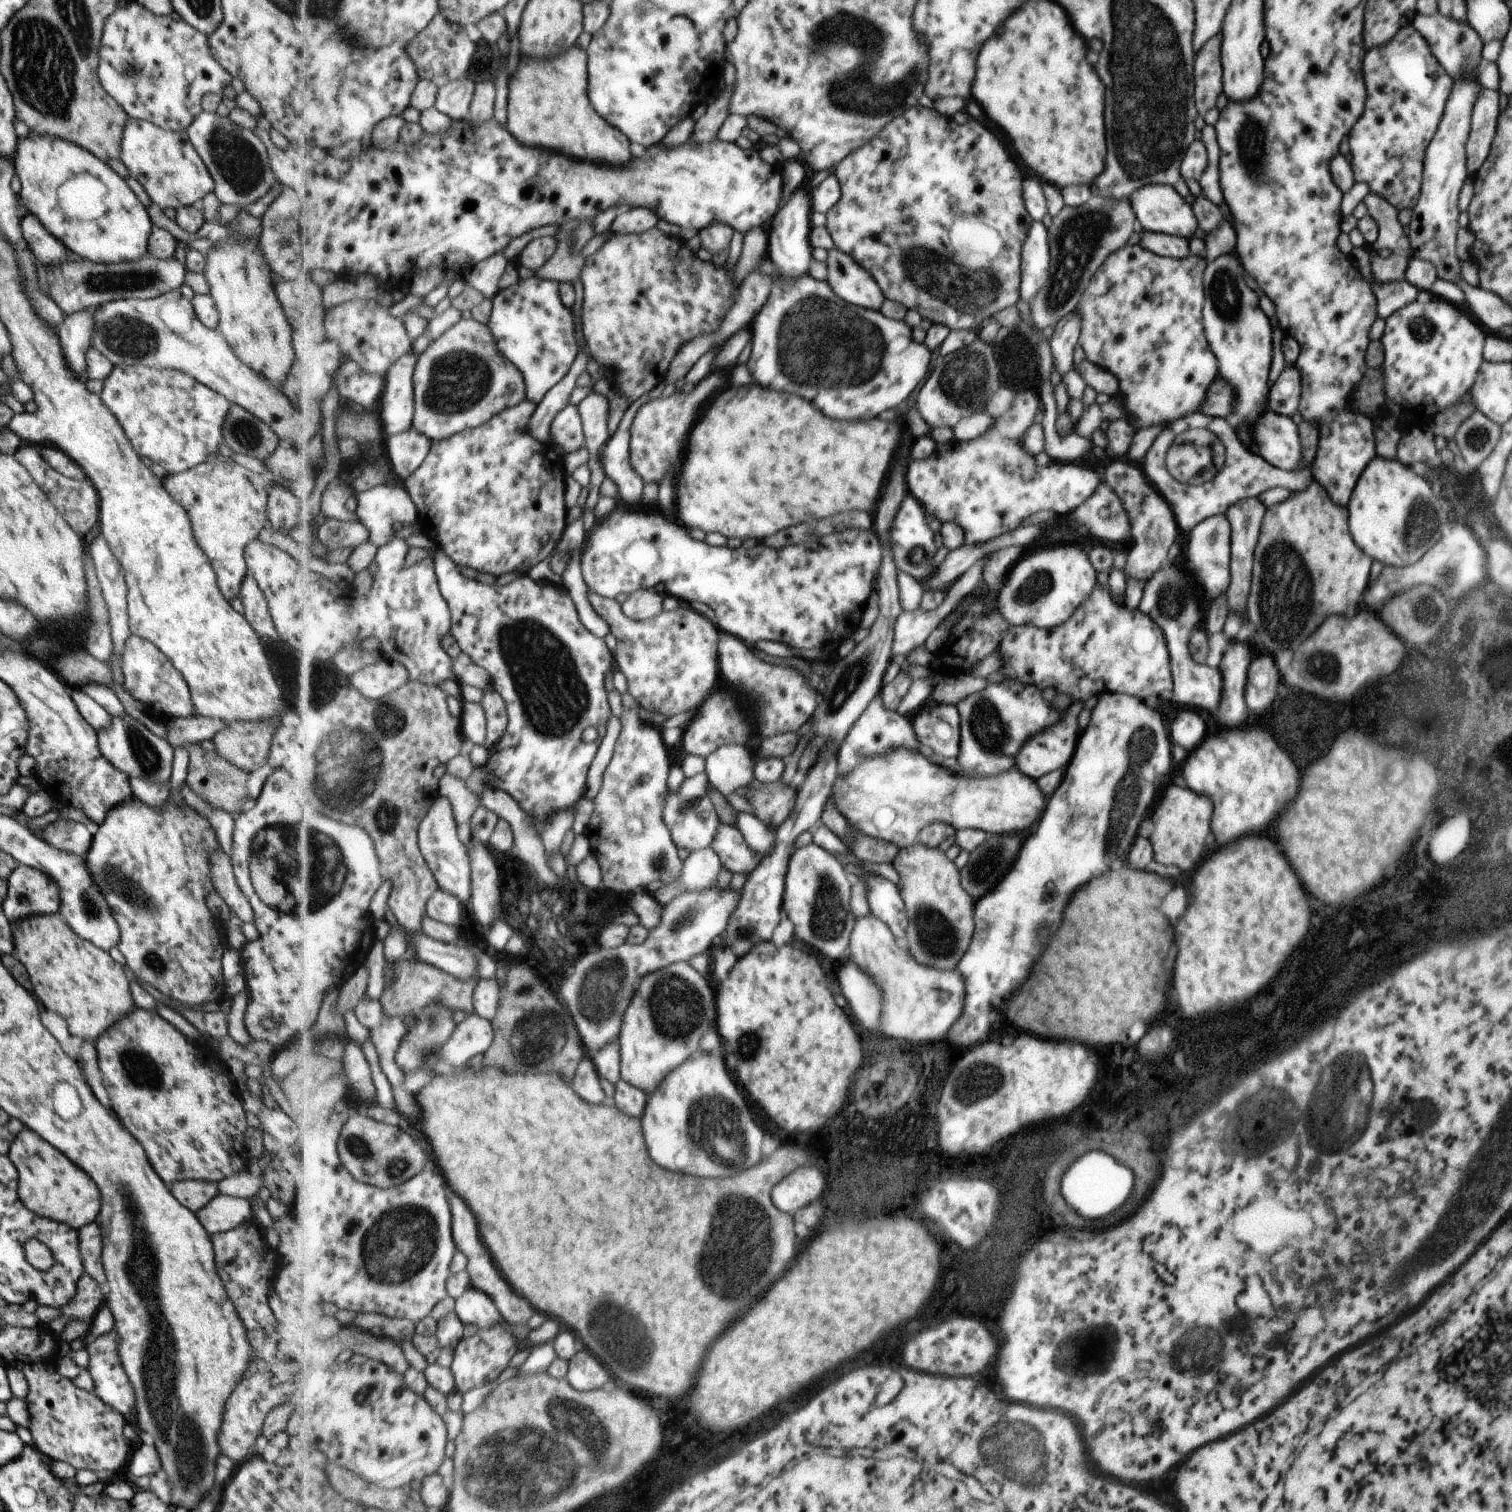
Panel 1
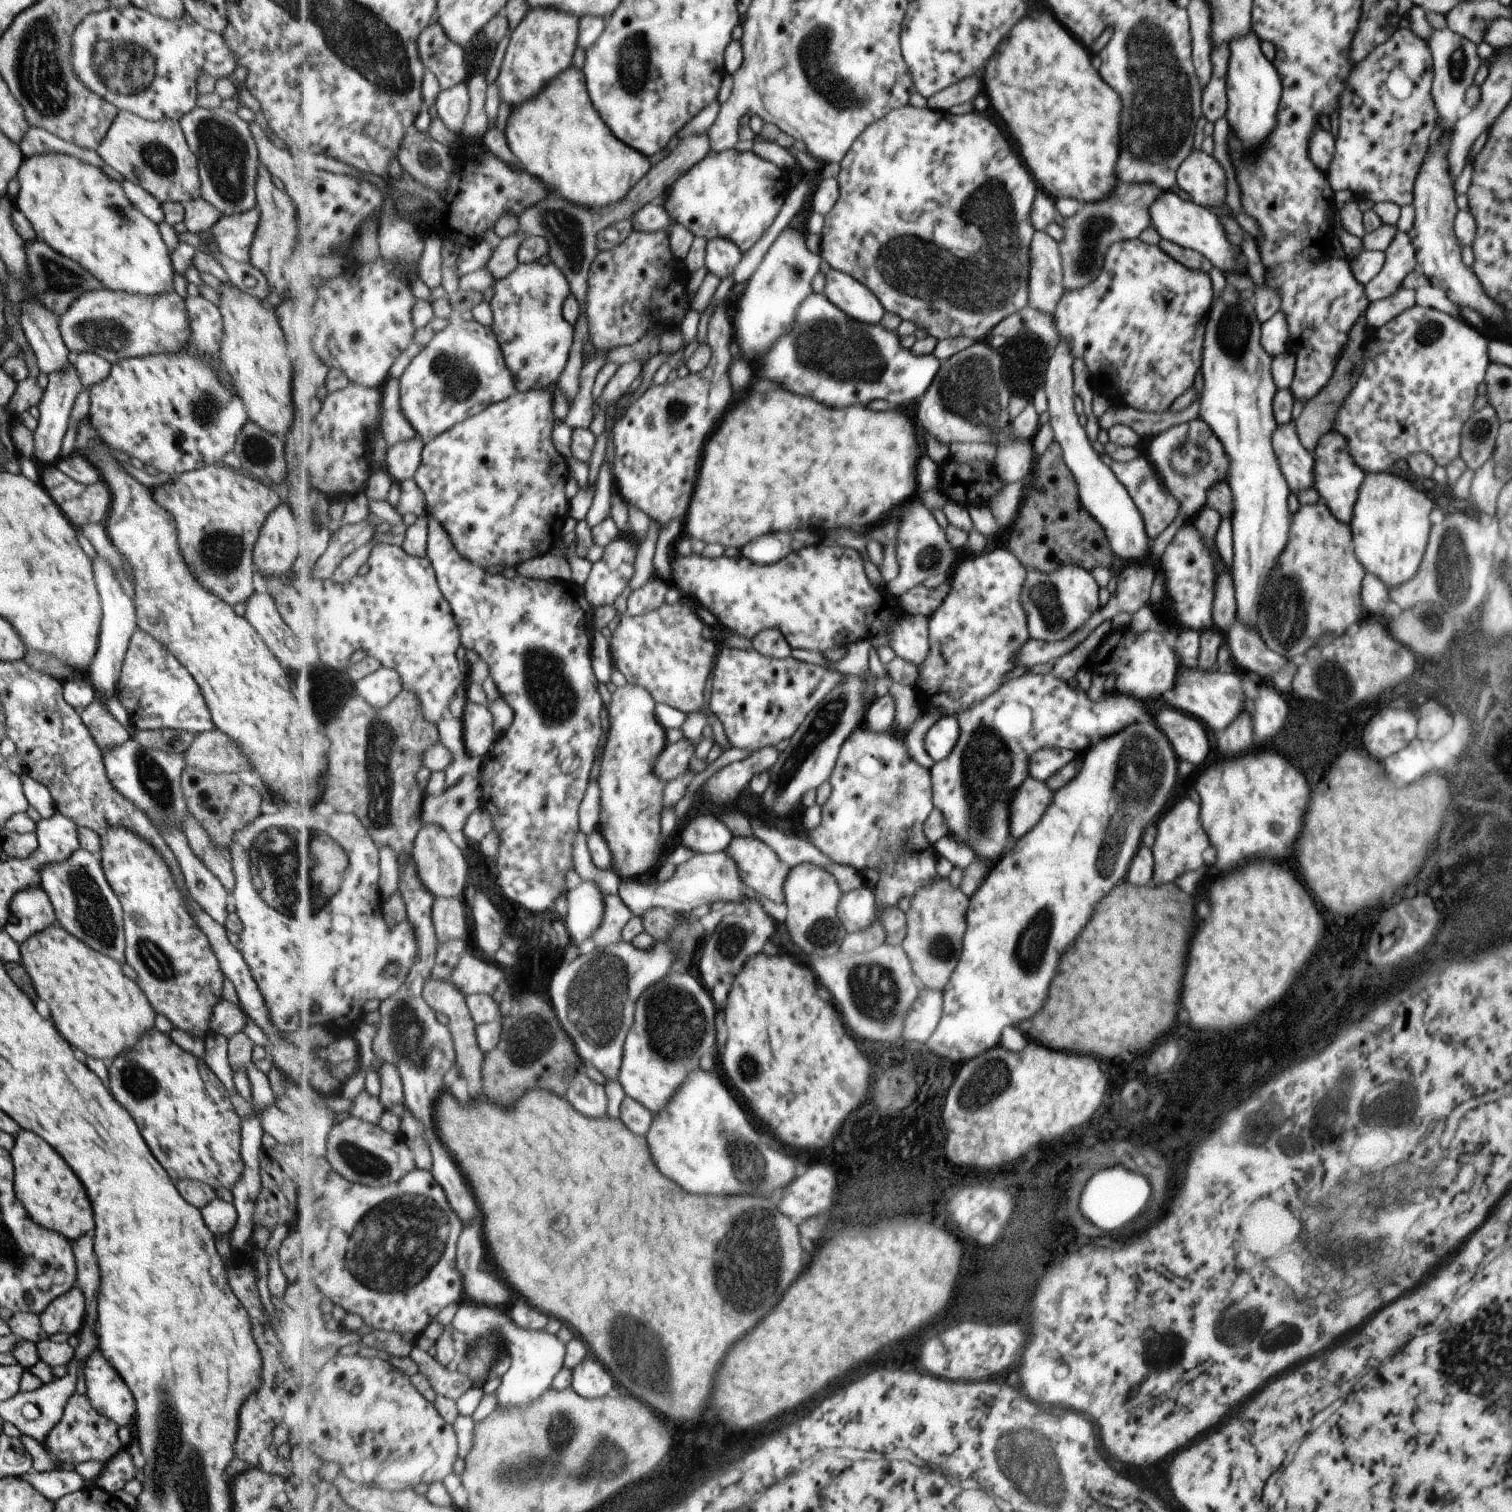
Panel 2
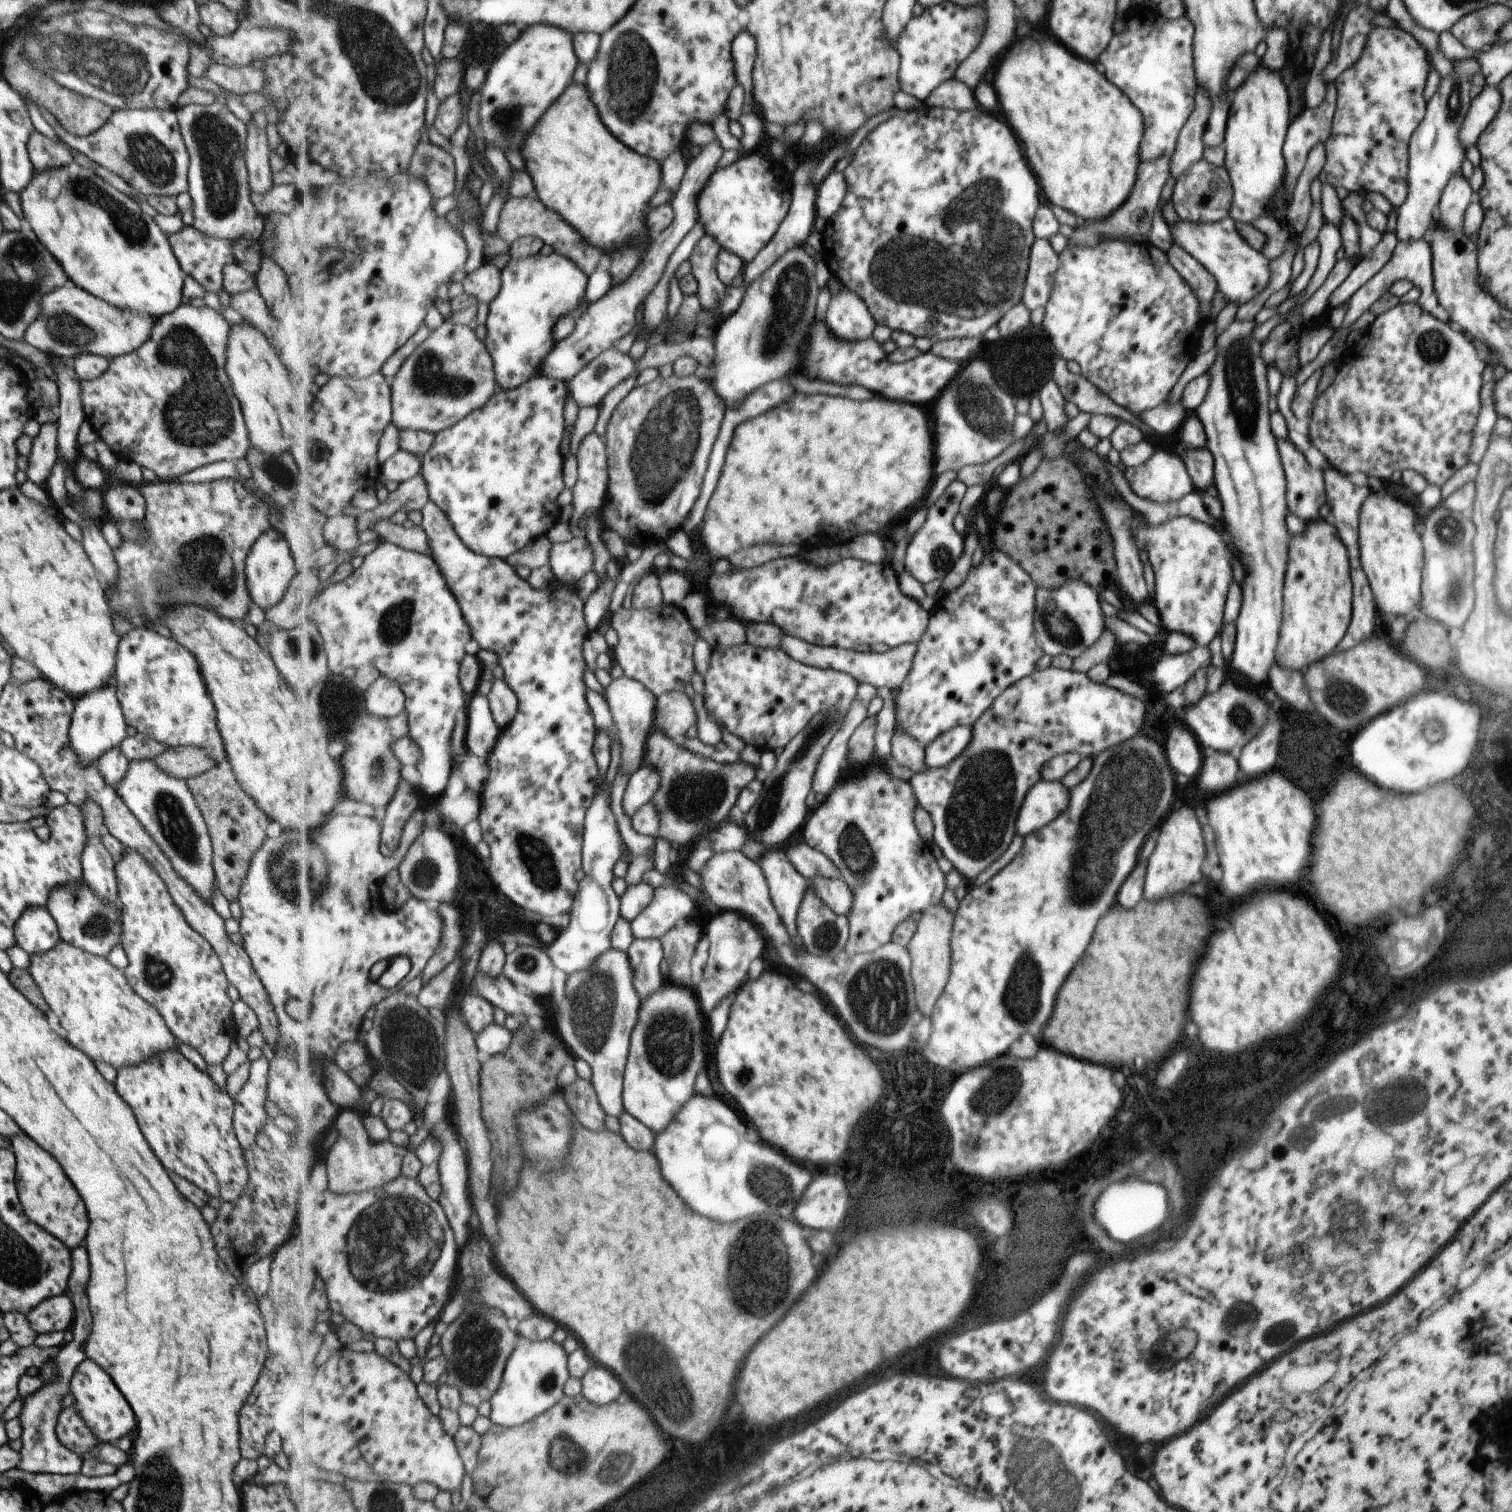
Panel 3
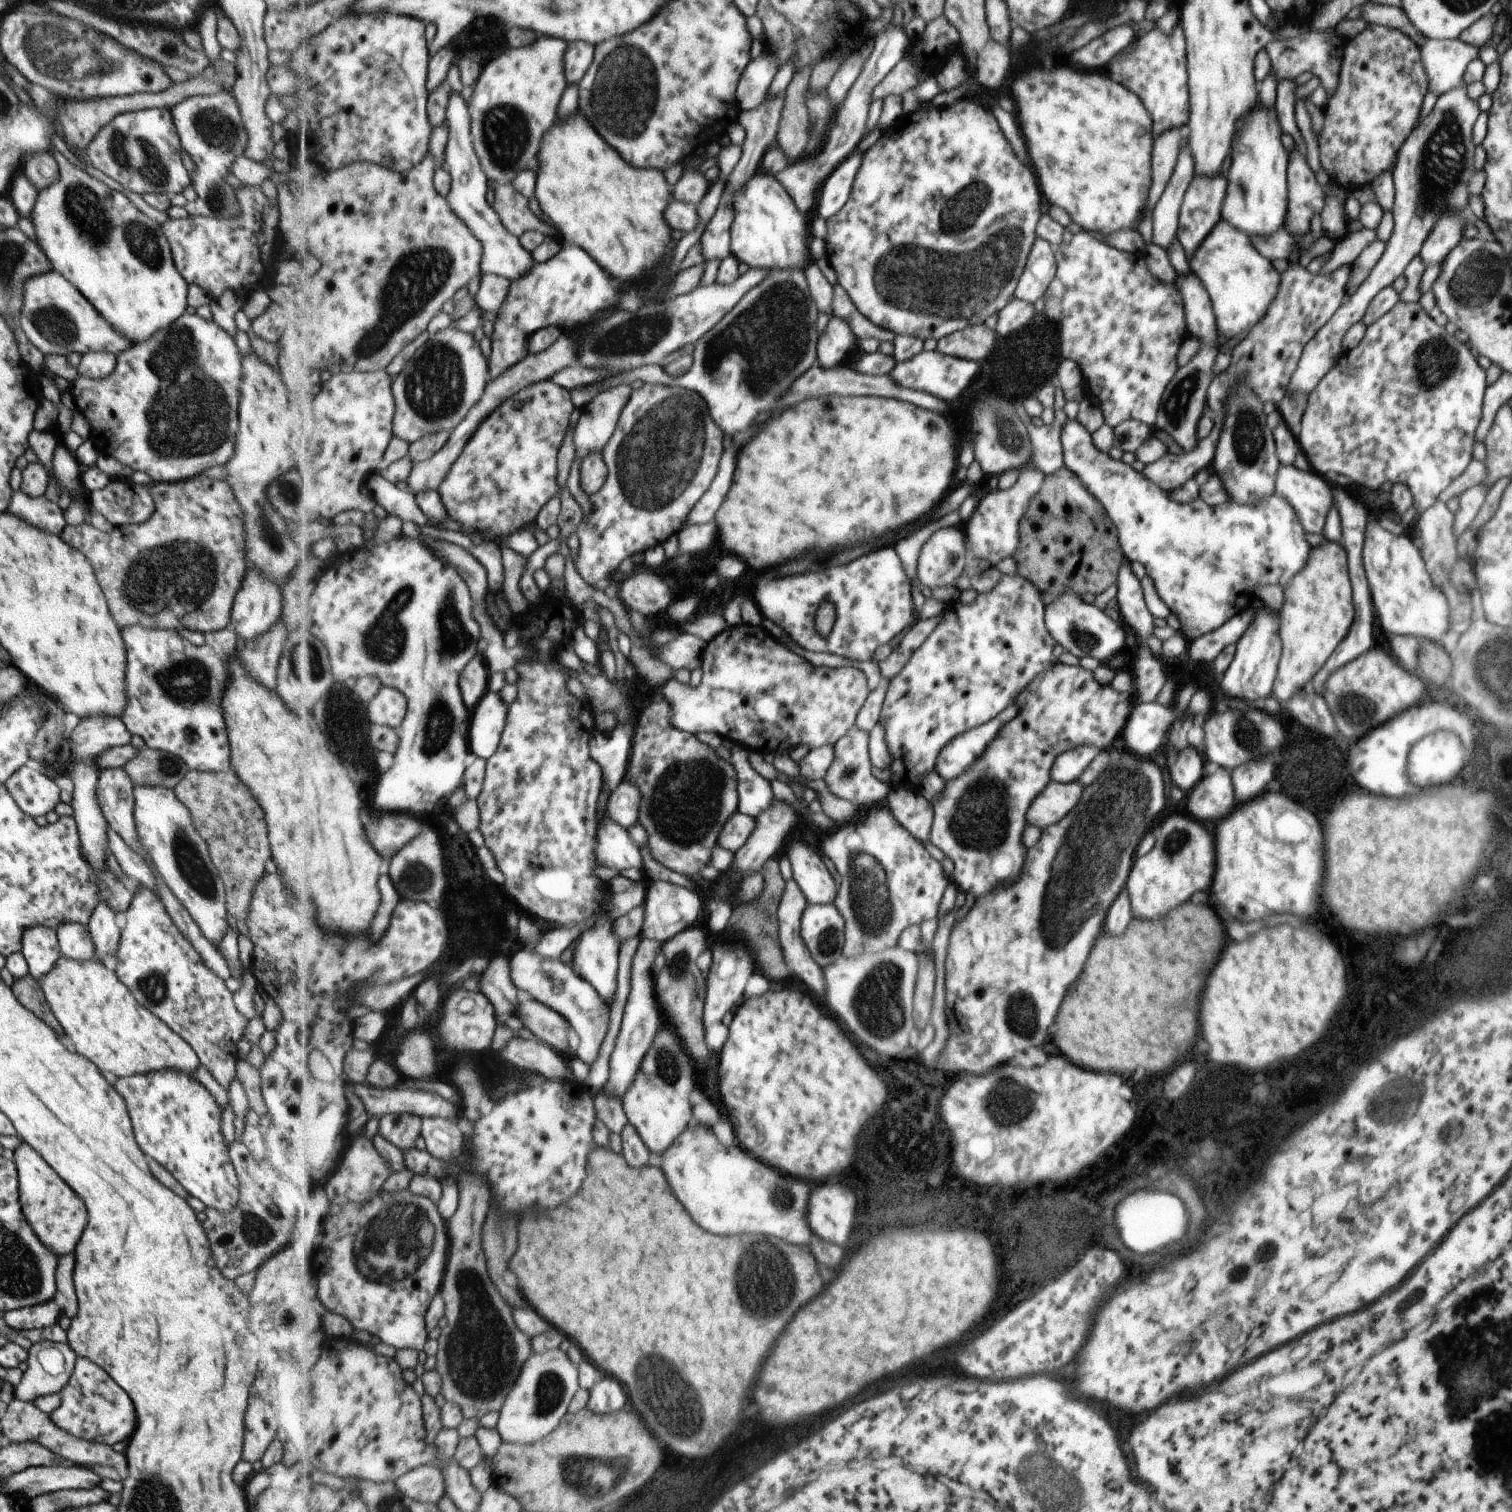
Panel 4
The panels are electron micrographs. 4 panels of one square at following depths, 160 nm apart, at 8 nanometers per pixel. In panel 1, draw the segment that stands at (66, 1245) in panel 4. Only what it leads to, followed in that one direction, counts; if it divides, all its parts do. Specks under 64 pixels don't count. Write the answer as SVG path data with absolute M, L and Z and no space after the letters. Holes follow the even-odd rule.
M23 1128L11 1140L6 1154L18 1174L17 1194L21 1204L36 1215L56 1223L67 1224L78 1230L79 1227L95 1220L99 1210L99 1190L81 1168L71 1164L61 1152L51 1148L37 1134Z

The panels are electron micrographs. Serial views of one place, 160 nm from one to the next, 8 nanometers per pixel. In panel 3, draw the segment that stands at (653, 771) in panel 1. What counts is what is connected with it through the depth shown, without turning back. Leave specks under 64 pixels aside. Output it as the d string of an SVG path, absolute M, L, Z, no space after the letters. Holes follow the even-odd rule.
M622 676L615 679L605 689L604 698L609 706L614 726L616 741L620 744L620 763L618 770L623 774L635 774L646 762L648 740L655 730L658 697L642 682Z

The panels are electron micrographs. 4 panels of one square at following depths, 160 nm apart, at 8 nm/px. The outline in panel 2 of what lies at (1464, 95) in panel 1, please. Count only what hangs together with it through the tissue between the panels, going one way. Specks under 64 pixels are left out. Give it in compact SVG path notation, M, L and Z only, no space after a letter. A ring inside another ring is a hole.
M1449 131L1438 137L1436 133L1431 135L1426 155L1414 180L1413 204L1411 204L1414 208L1414 222L1406 233L1415 251L1417 268L1435 288L1443 290L1446 297L1457 308L1468 306L1475 310L1483 321L1491 322L1498 328L1507 327L1509 326L1506 322L1507 310L1483 292L1482 285L1473 270L1465 267L1461 262L1461 246L1458 244L1453 228L1453 221L1458 212L1455 208L1455 192L1451 188L1450 161L1447 160L1450 136Z

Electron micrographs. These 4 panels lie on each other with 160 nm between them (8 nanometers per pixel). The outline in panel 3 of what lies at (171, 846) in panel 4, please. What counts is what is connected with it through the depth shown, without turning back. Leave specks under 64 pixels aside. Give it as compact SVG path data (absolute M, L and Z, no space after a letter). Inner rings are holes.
M153 759L128 761L116 793L151 836L156 846L169 859L176 875L208 903L215 885L212 848L206 824L186 785L186 779L166 775Z

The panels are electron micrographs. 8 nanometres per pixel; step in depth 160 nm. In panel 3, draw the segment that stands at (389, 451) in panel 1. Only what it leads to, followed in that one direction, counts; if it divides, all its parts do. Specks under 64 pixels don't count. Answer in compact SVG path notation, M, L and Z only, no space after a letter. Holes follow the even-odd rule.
M399 449L387 462L383 463L382 475L379 480L383 482L402 483L411 480L422 472L423 458L412 452Z

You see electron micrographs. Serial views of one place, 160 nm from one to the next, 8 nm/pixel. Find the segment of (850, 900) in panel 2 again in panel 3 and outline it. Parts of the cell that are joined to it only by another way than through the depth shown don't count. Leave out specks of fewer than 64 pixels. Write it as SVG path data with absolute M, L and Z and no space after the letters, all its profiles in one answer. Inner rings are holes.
M816 877L809 880L809 889L813 889L816 895L836 913L849 916L855 896L853 896L851 887L843 878L828 879Z

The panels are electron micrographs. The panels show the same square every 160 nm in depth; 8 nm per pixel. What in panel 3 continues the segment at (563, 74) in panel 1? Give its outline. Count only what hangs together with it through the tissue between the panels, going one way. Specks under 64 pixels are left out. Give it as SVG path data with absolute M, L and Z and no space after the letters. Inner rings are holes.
M573 84L555 102L555 106L551 106L551 110L542 116L539 128L531 132L531 140L527 138L521 154L525 160L525 168L536 184L538 197L544 205L559 212L569 224L573 224L573 228L579 230L580 235L583 234L584 239L587 236L588 243L593 243L594 246L599 244L598 247L605 252L605 248L619 248L631 238L637 240L637 246L647 240L643 210L647 208L651 196L657 194L663 182L663 174L657 160L641 156L635 150L623 146L623 141L619 142L608 126L601 122L599 114L588 86Z

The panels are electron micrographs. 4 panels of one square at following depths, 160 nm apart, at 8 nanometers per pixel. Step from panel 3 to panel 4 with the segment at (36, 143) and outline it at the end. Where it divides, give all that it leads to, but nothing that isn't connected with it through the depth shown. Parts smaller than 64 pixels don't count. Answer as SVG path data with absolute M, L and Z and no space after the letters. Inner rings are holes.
M47 151L36 152L27 156L23 162L23 174L27 176L31 186L39 192L58 179L58 167L53 155Z

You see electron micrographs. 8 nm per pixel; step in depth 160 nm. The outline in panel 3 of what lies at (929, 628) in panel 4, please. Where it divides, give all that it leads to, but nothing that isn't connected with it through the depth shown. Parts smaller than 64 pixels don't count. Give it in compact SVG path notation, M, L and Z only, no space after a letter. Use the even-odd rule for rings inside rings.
M783 633L781 648L789 656L794 657L799 662L819 667L822 669L837 669L846 673L851 673L859 682L869 683L877 688L887 687L889 689L899 689L906 681L914 665L914 658L918 651L918 645L907 643L900 647L890 648L884 653L859 653L852 649L842 649L839 647L824 647L814 645L803 639Z

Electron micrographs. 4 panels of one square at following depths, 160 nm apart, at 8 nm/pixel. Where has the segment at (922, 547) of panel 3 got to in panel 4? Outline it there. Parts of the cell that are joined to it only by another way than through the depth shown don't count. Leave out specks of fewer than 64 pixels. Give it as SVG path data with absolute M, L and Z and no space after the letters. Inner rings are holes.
M961 526L941 528L923 545L917 579L930 589L954 585L963 574L965 542Z

